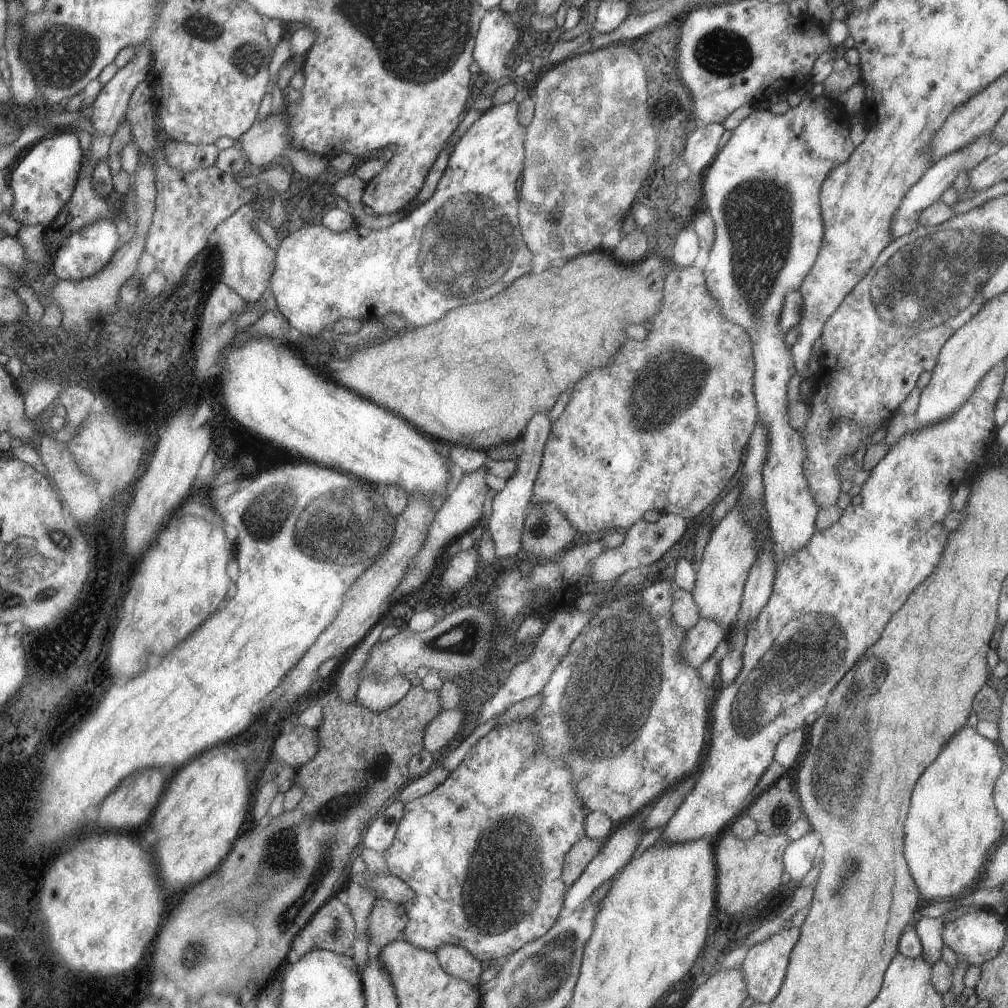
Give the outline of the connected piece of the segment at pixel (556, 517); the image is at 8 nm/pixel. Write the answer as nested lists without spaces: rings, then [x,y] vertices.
[[[548,501],[532,502],[530,510],[521,536],[522,549],[524,552],[535,554],[536,561],[549,561],[556,552],[564,552],[572,544],[572,540],[576,536],[576,529],[554,503]]]

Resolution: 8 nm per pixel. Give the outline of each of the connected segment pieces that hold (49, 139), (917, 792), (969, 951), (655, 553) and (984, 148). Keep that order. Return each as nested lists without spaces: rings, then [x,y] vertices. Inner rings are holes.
[[[74,132],[50,134],[35,143],[10,174],[9,207],[5,212],[22,225],[48,224],[52,220],[52,204],[68,200],[68,176],[80,172],[82,160],[83,149]]]
[[[966,725],[952,736],[938,758],[916,782],[904,826],[904,857],[914,884],[924,899],[936,902],[953,900],[967,886],[977,886],[986,873],[985,868],[996,852],[996,844],[1005,838],[1004,820],[997,812],[993,796],[996,780],[1006,770],[1003,760],[998,744],[980,736],[976,728]]]
[[[979,908],[970,911],[954,922],[946,922],[943,927],[943,942],[951,948],[958,958],[968,962],[971,966],[981,967],[1000,952],[1006,940],[1006,922],[994,909]]]
[[[661,513],[658,522],[649,523],[646,518],[635,522],[625,533],[625,541],[620,546],[608,549],[595,558],[595,565],[591,566],[589,584],[602,584],[603,589],[597,594],[601,596],[616,585],[617,578],[626,570],[634,570],[638,567],[650,568],[650,564],[658,562],[676,542],[682,540],[682,536],[686,534],[686,528],[688,528],[688,522],[674,513]]]
[[[982,136],[978,140],[974,140],[972,144],[964,146],[962,150],[958,152],[952,152],[944,158],[940,158],[938,162],[935,162],[933,166],[906,192],[906,196],[902,198],[902,203],[898,206],[894,218],[892,218],[892,226],[890,226],[890,232],[892,232],[892,240],[902,238],[906,234],[910,234],[918,228],[918,218],[920,218],[920,212],[924,212],[928,206],[932,206],[937,201],[940,201],[940,196],[944,193],[946,188],[953,186],[954,179],[960,172],[968,173],[974,166],[977,166],[987,158],[991,151],[995,148],[995,143],[992,142],[992,138],[989,136]]]

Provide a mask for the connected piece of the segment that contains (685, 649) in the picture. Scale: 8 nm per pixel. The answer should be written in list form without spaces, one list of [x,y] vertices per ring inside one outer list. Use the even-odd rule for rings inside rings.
[[[700,619],[696,626],[686,632],[682,642],[682,656],[696,669],[712,656],[721,640],[729,637],[729,631],[712,619]]]

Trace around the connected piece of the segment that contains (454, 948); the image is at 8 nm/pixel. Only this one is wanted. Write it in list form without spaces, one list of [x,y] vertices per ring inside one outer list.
[[[455,944],[442,945],[435,950],[443,969],[448,974],[459,979],[464,979],[471,983],[472,986],[480,986],[480,974],[482,974],[482,964],[480,959],[476,958],[471,951],[466,950],[463,946]]]

